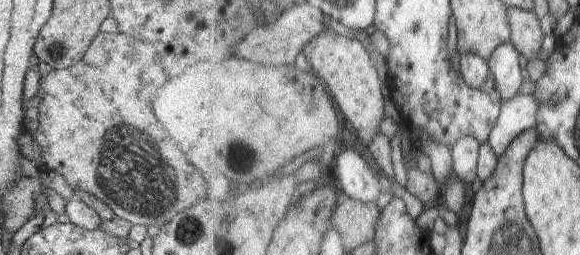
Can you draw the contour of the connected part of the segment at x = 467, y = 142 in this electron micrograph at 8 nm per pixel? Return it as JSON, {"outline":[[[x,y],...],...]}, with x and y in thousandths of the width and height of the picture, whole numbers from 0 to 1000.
{"outline":[[[816,529],[795,545],[783,573],[783,647],[786,694],[809,714],[822,714],[826,698],[826,620],[833,561]]]}

